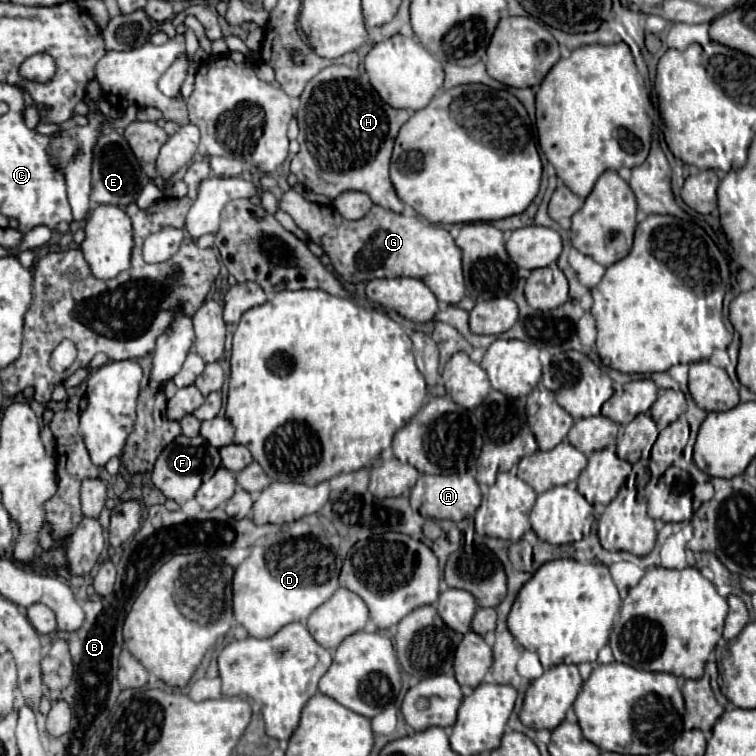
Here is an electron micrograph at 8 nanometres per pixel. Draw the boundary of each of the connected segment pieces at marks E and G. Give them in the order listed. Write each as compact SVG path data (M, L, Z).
M116 130L100 136L94 146L94 162L92 162L92 194L90 194L92 202L116 204L120 208L126 208L130 202L136 200L140 188L142 188L142 170L126 138Z
M296 190L284 192L280 210L288 212L298 228L302 228L312 242L320 244L330 256L334 270L352 284L374 278L410 276L422 280L438 298L438 302L458 304L464 298L464 276L460 264L460 248L442 226L420 220L418 216L404 216L392 210L372 206L372 212L360 220L344 220L334 206L322 206L306 200Z

